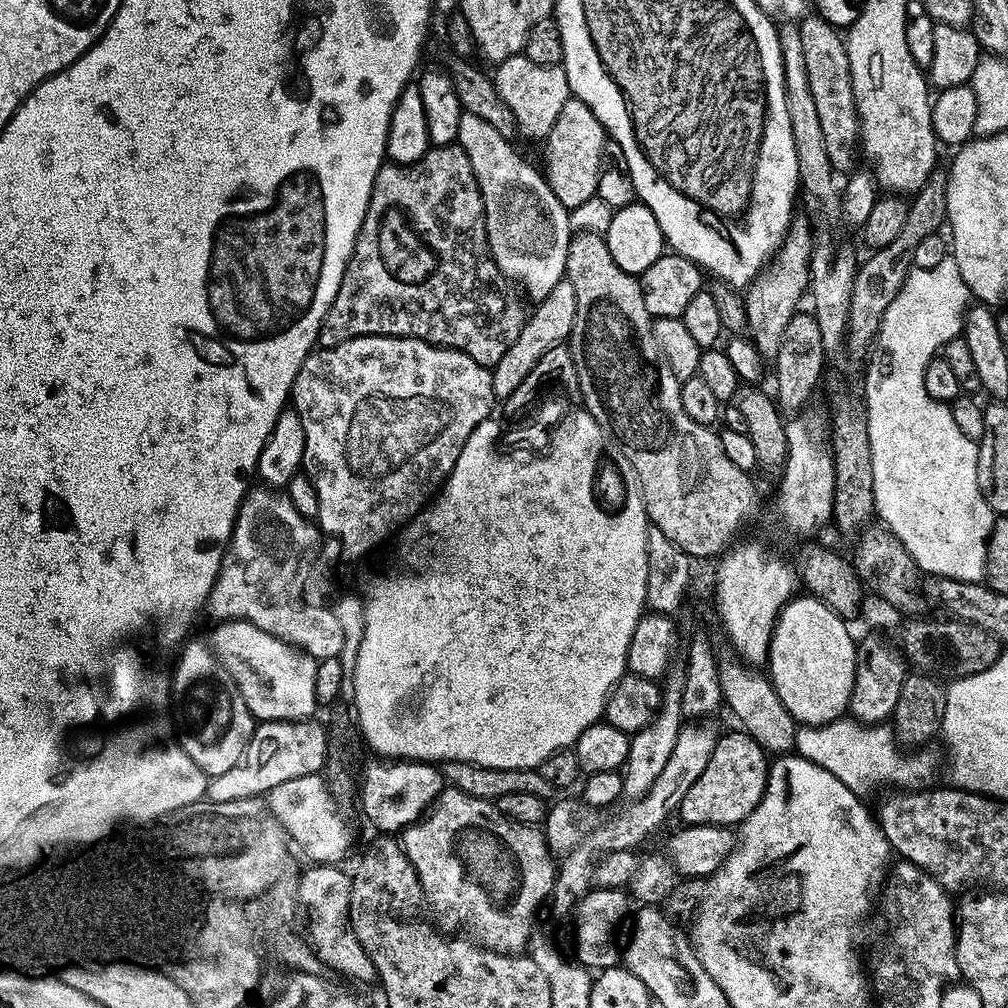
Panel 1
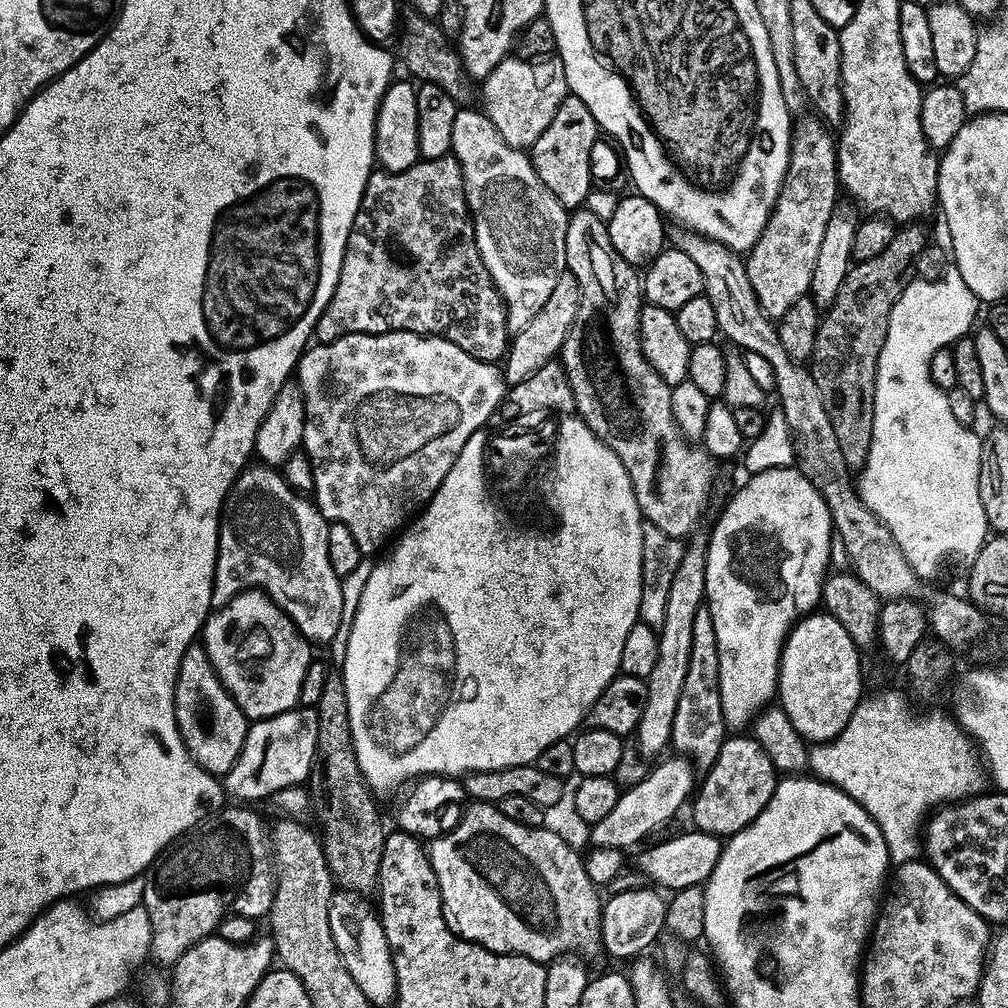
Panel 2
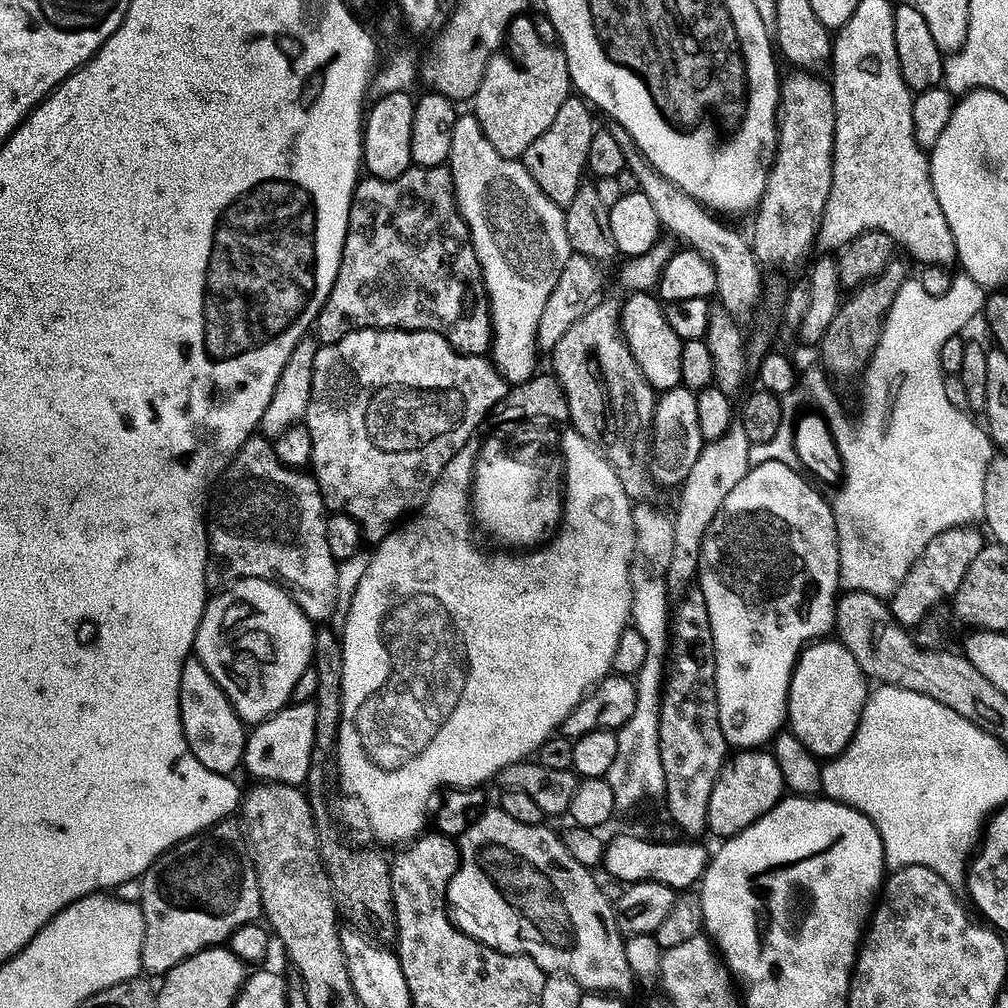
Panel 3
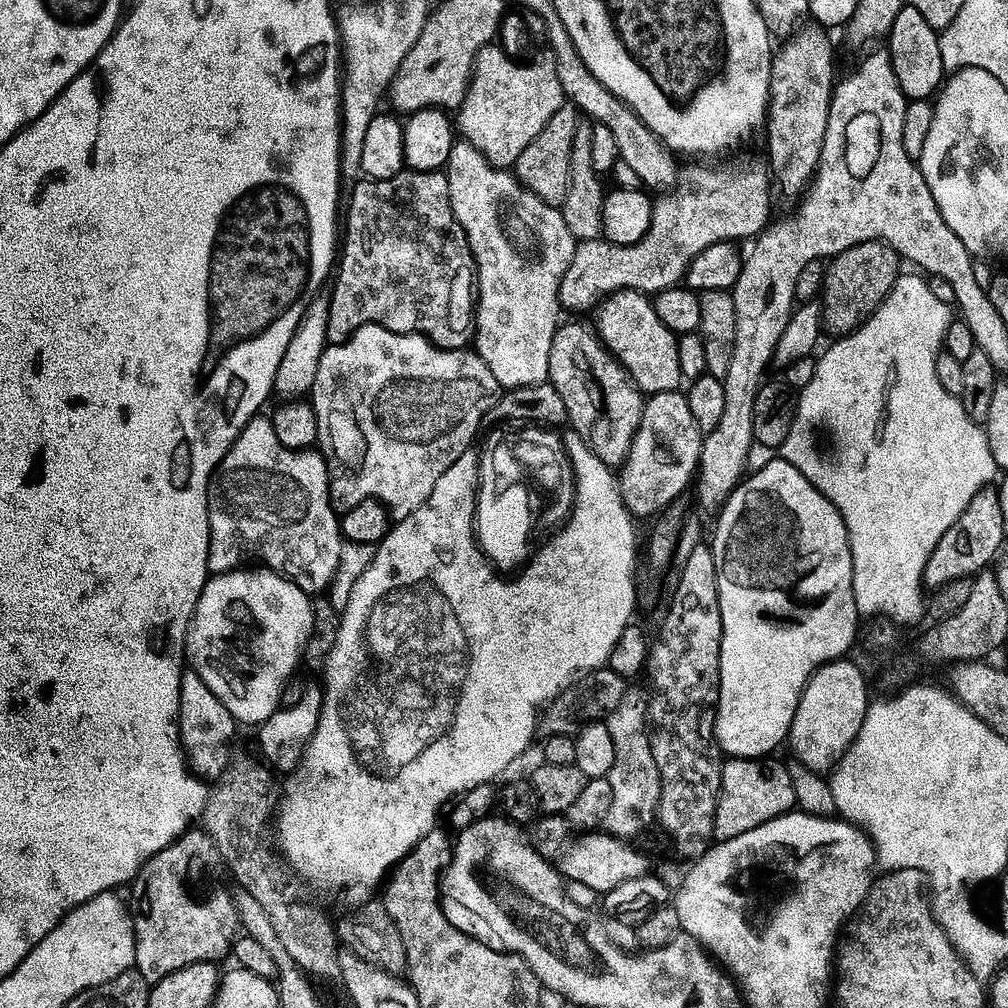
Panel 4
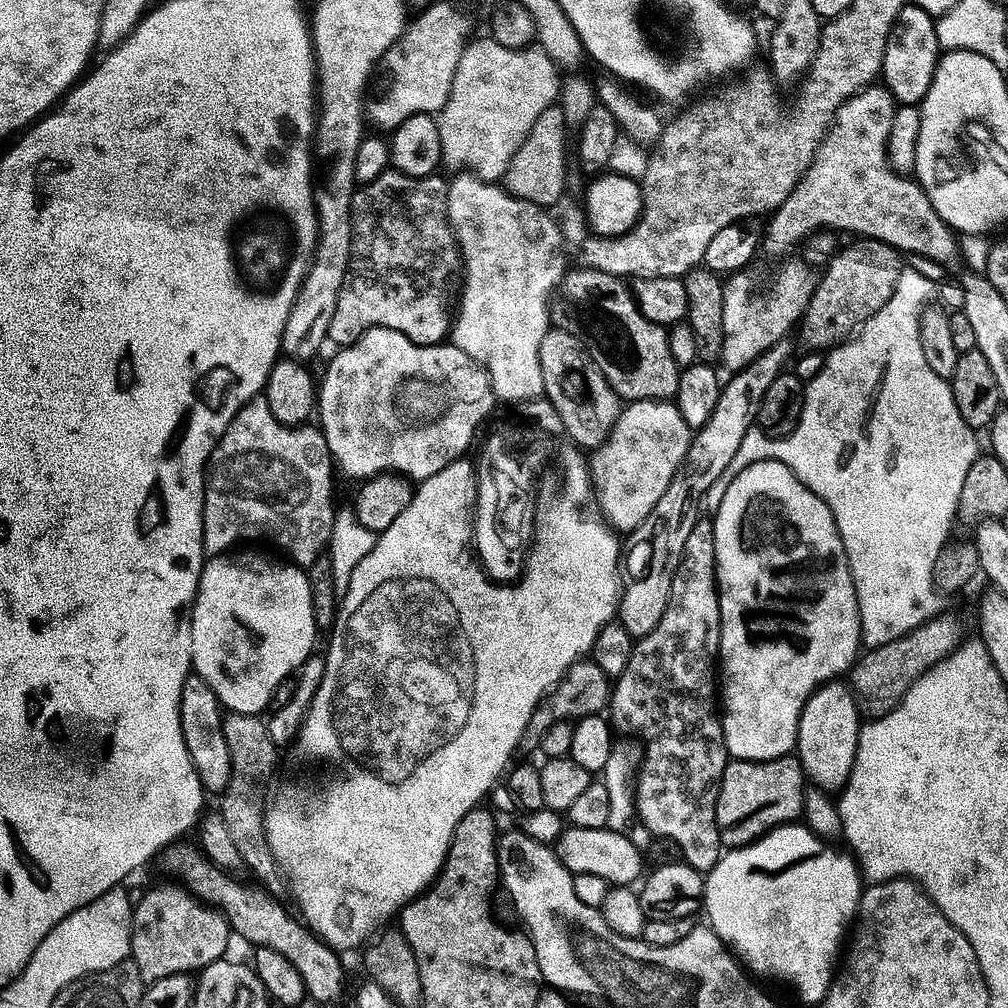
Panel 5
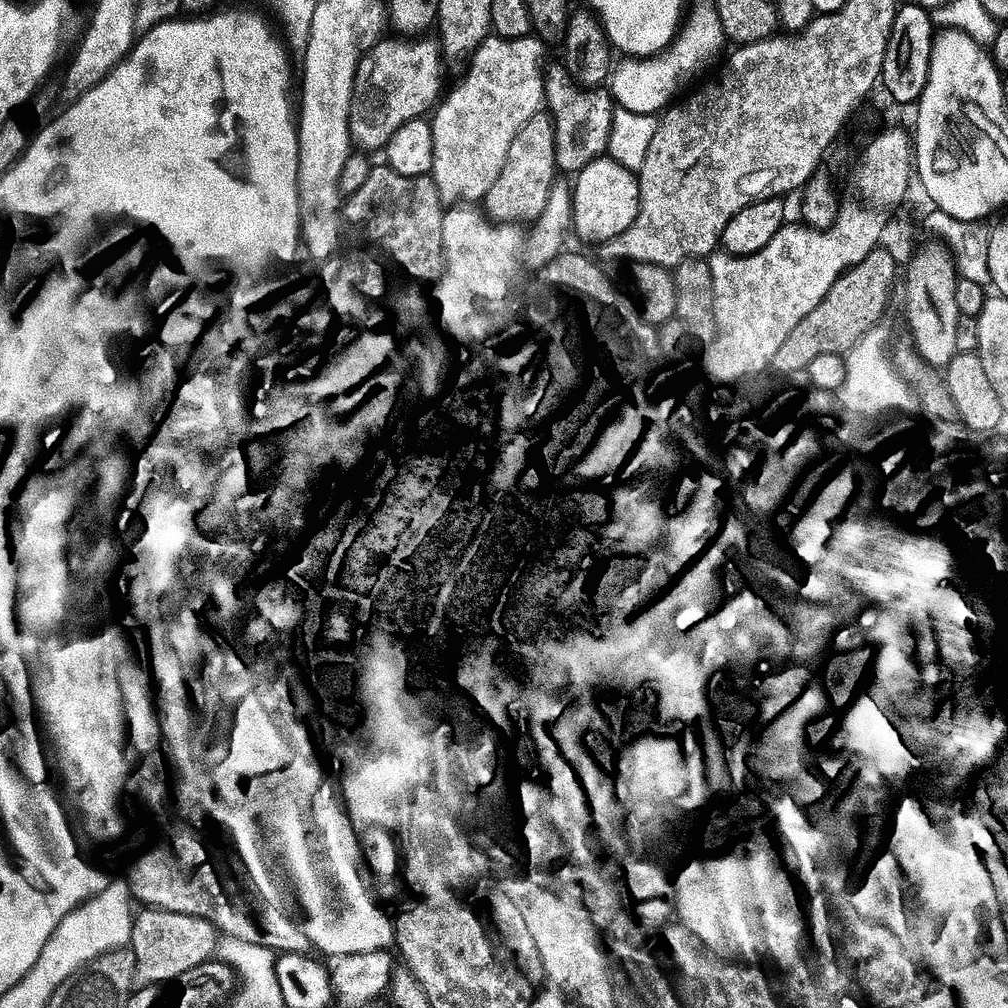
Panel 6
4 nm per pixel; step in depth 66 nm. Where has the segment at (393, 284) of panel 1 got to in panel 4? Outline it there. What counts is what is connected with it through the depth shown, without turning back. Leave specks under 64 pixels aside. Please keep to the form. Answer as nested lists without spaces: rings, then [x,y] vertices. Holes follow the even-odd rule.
[[[405,170],[389,180],[376,180],[374,194],[386,196],[390,206],[388,212],[382,212],[378,219],[378,232],[386,234],[386,244],[390,252],[386,258],[392,256],[394,268],[410,268],[414,278],[410,278],[416,288],[416,316],[408,316],[404,322],[396,324],[396,332],[403,336],[424,336],[432,341],[437,348],[449,350],[464,350],[474,340],[474,313],[478,307],[478,273],[476,258],[472,255],[472,247],[468,241],[468,232],[458,222],[454,214],[454,206],[450,202],[450,182],[443,171],[414,172]]]

